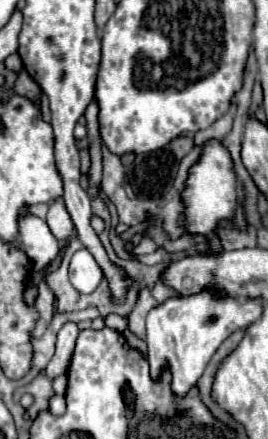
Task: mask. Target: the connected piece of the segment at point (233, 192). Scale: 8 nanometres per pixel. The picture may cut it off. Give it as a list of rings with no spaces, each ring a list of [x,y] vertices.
[[[211,139],[205,143],[203,155],[195,167],[191,167],[187,189],[183,193],[183,199],[187,203],[187,223],[185,229],[191,233],[205,233],[211,241],[211,253],[219,251],[219,241],[213,233],[213,229],[233,215],[235,201],[237,201],[237,189],[235,189],[235,175],[231,171],[231,157],[221,145],[221,141]]]

